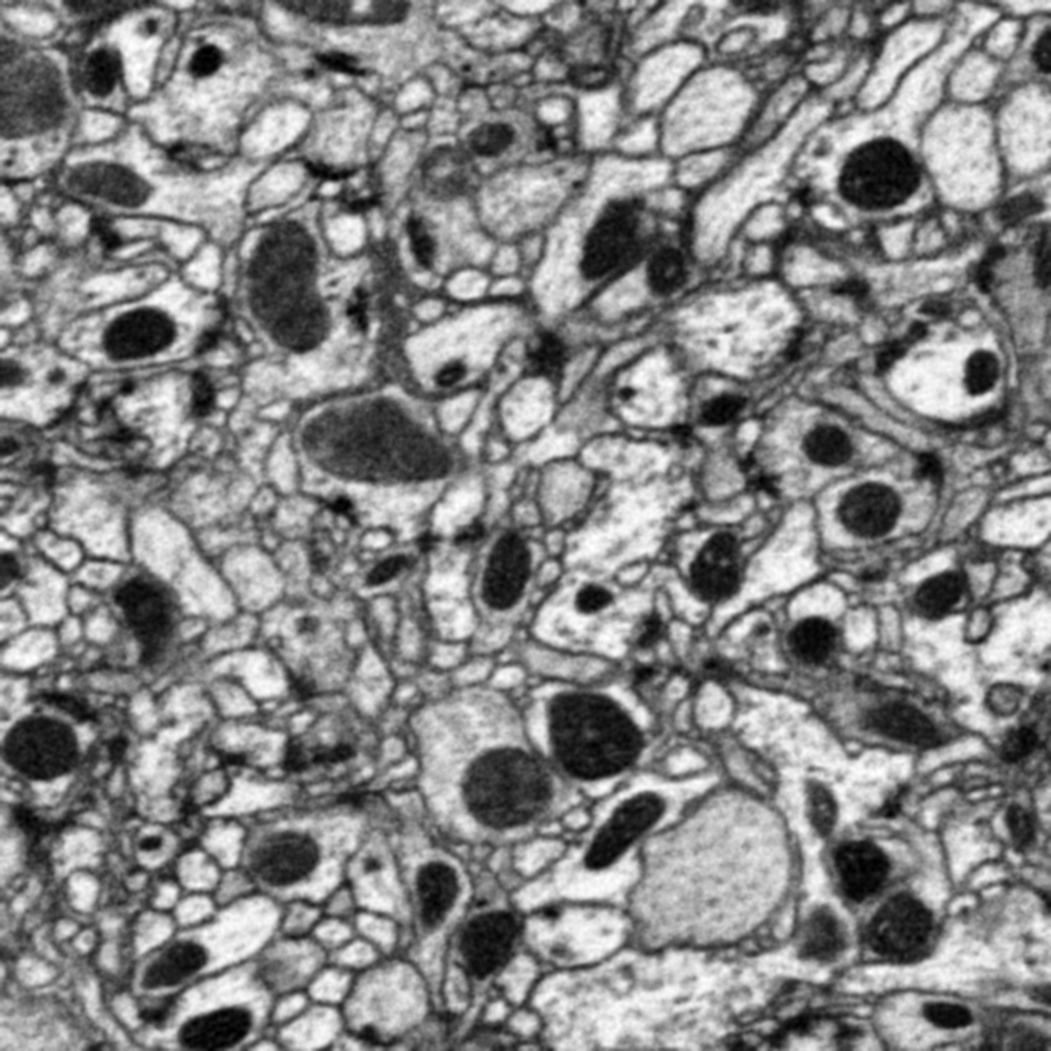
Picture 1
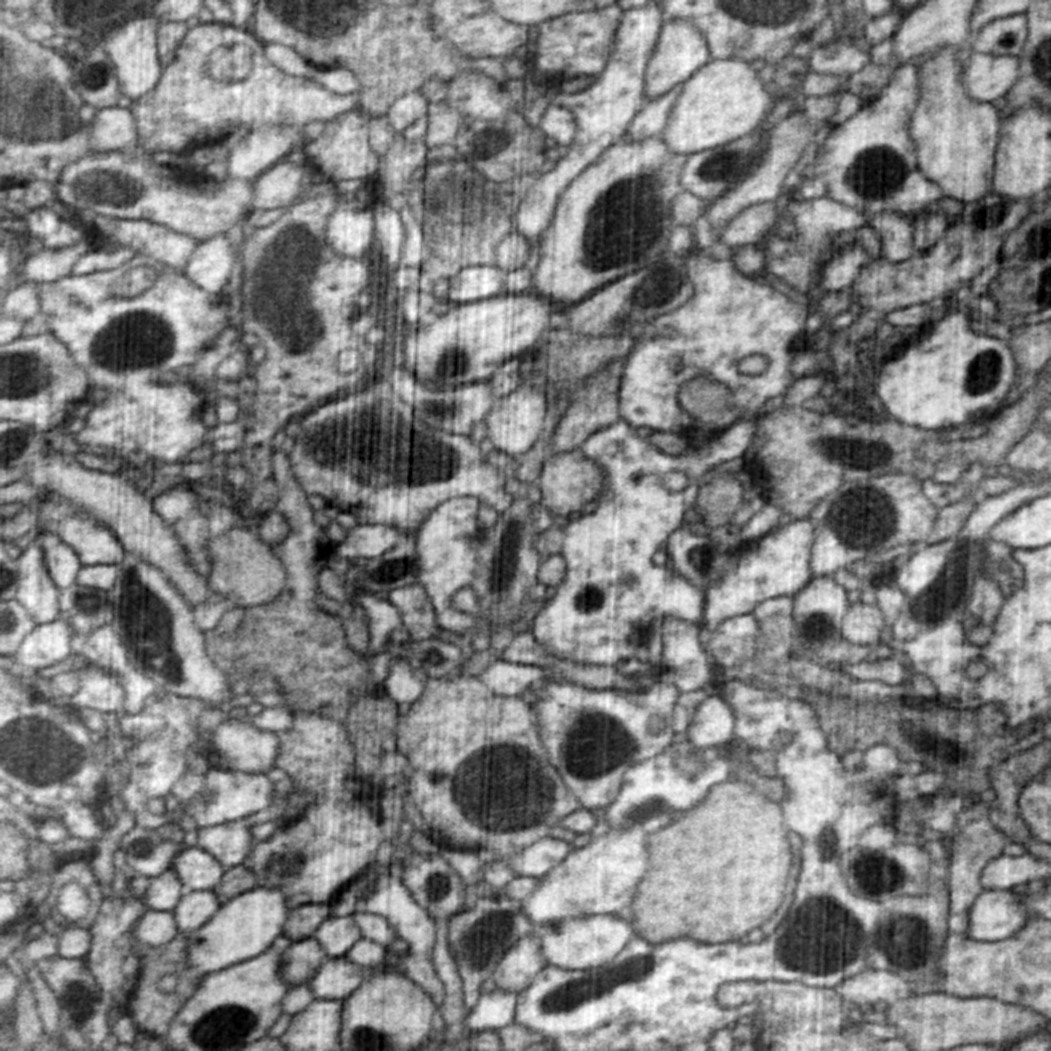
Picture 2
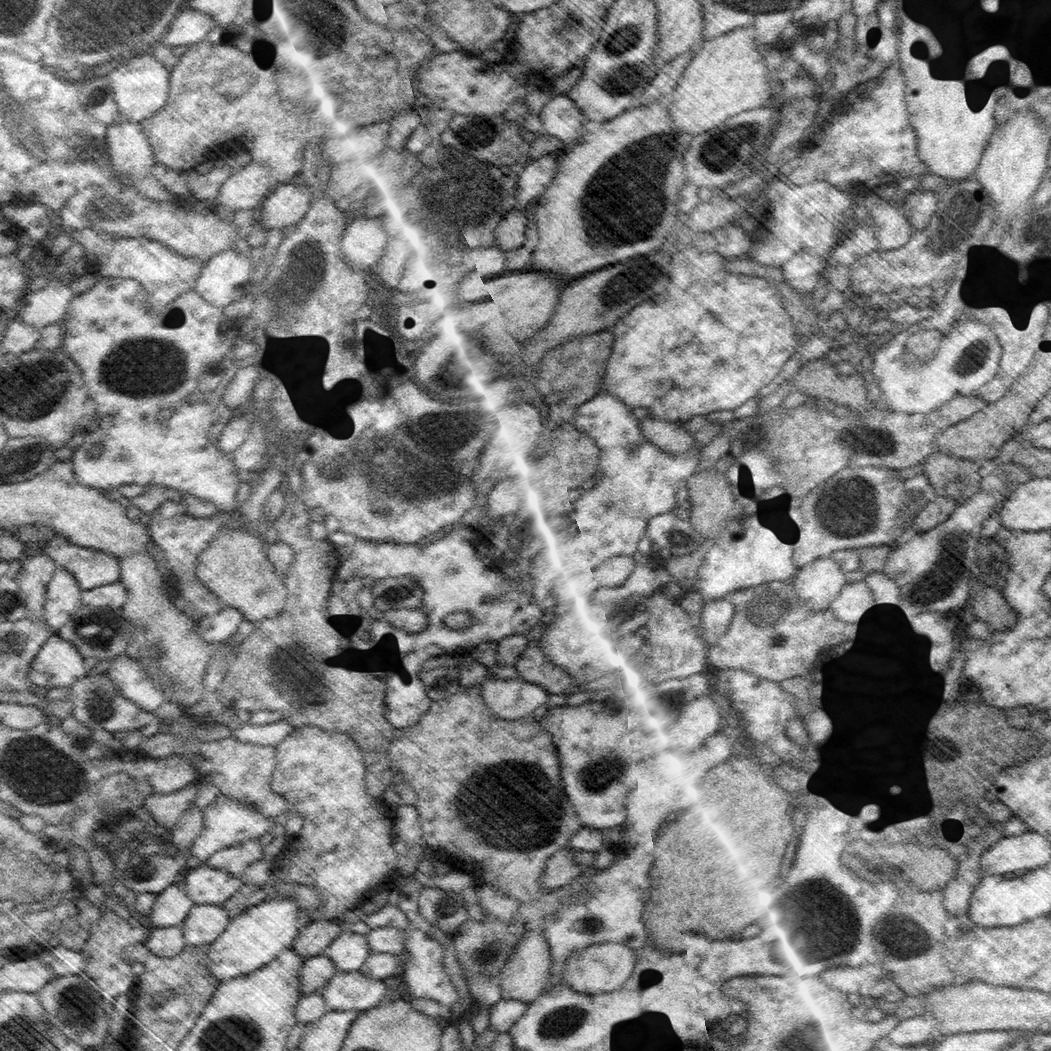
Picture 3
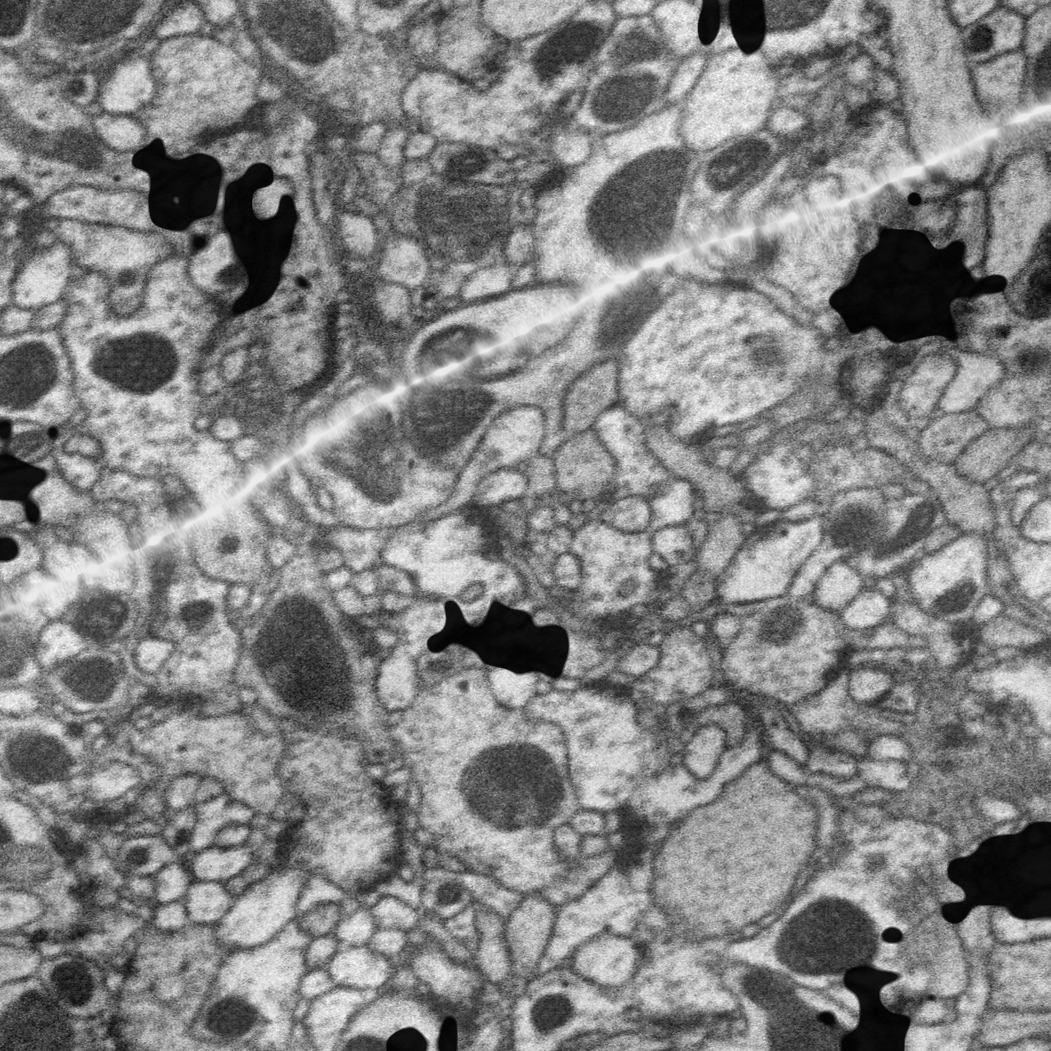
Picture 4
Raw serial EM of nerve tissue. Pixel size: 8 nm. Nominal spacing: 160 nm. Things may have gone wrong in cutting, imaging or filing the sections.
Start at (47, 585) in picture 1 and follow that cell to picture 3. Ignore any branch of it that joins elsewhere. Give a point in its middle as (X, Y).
(33, 579)

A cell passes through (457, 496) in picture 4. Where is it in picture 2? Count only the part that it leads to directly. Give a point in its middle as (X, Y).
(515, 422)

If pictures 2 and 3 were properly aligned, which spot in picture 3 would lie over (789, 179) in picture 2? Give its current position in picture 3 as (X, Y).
(782, 163)

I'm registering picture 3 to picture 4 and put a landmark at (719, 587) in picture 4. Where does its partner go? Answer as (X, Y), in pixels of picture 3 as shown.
(704, 575)

